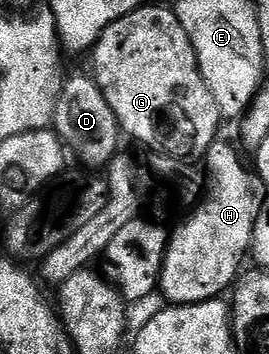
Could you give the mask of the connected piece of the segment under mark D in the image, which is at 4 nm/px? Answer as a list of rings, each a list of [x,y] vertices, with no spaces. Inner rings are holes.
[[[73,77],[64,82],[57,96],[57,106],[53,112],[52,132],[56,133],[62,145],[73,153],[89,169],[104,170],[114,157],[118,156],[117,144],[123,141],[121,125],[115,111],[107,103],[103,91],[96,80],[89,77]]]

